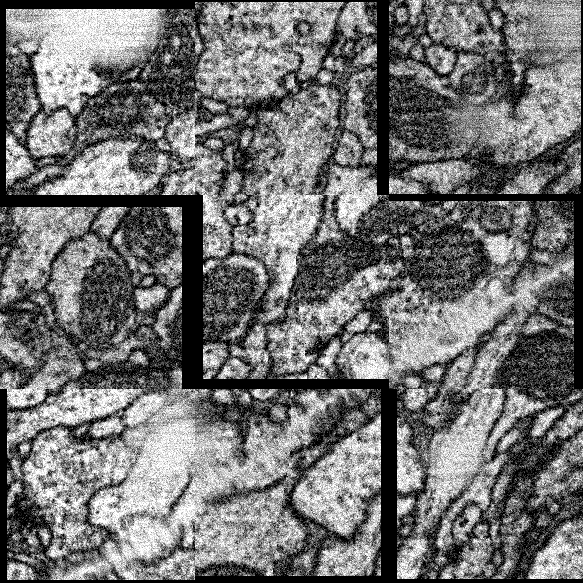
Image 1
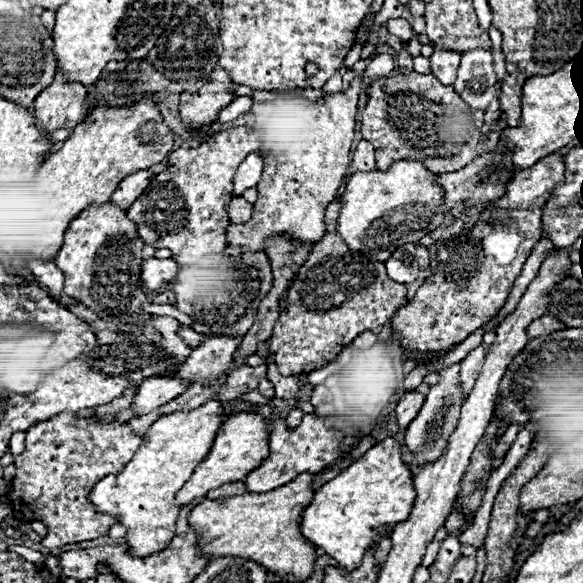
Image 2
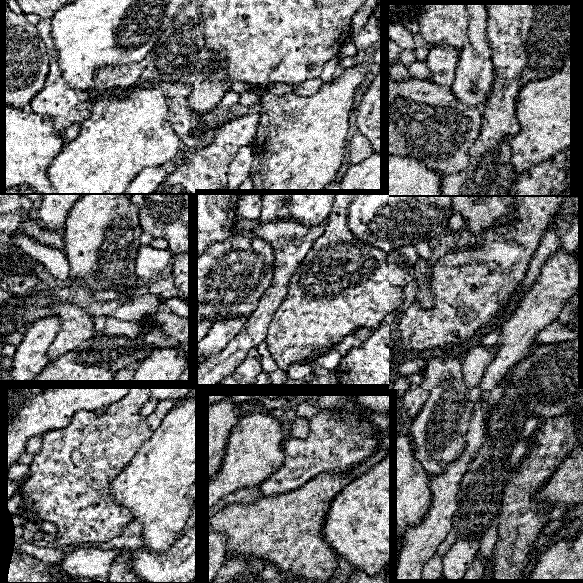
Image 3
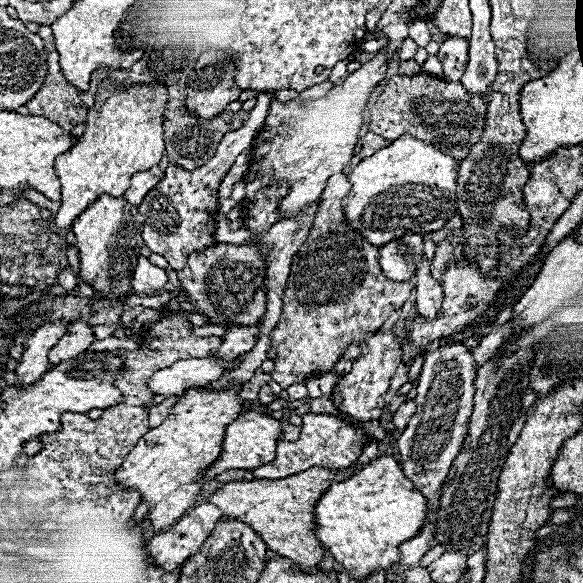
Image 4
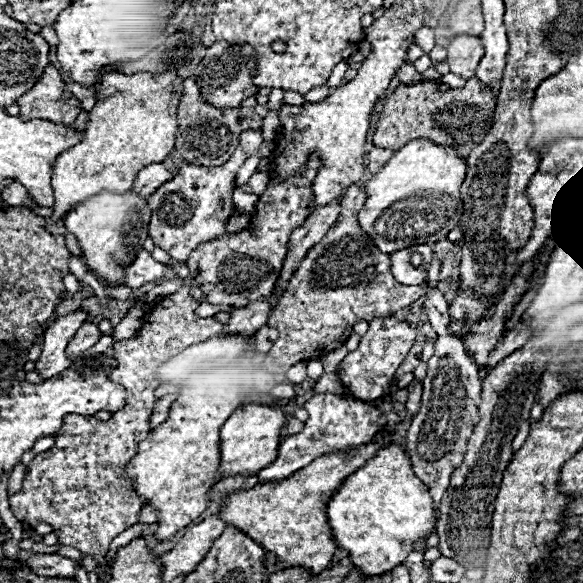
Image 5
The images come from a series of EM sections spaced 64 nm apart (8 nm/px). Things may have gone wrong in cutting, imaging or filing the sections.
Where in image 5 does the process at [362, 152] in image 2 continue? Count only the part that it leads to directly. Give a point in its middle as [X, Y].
[377, 157]

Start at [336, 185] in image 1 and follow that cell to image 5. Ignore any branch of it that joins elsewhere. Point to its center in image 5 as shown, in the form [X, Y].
[415, 200]

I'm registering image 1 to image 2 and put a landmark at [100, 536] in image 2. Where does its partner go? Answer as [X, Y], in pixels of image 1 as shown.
[103, 547]

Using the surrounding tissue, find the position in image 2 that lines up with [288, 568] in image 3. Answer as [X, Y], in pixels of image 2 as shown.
[275, 561]

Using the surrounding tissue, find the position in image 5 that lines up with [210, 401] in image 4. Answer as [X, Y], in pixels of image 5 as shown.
[200, 399]

